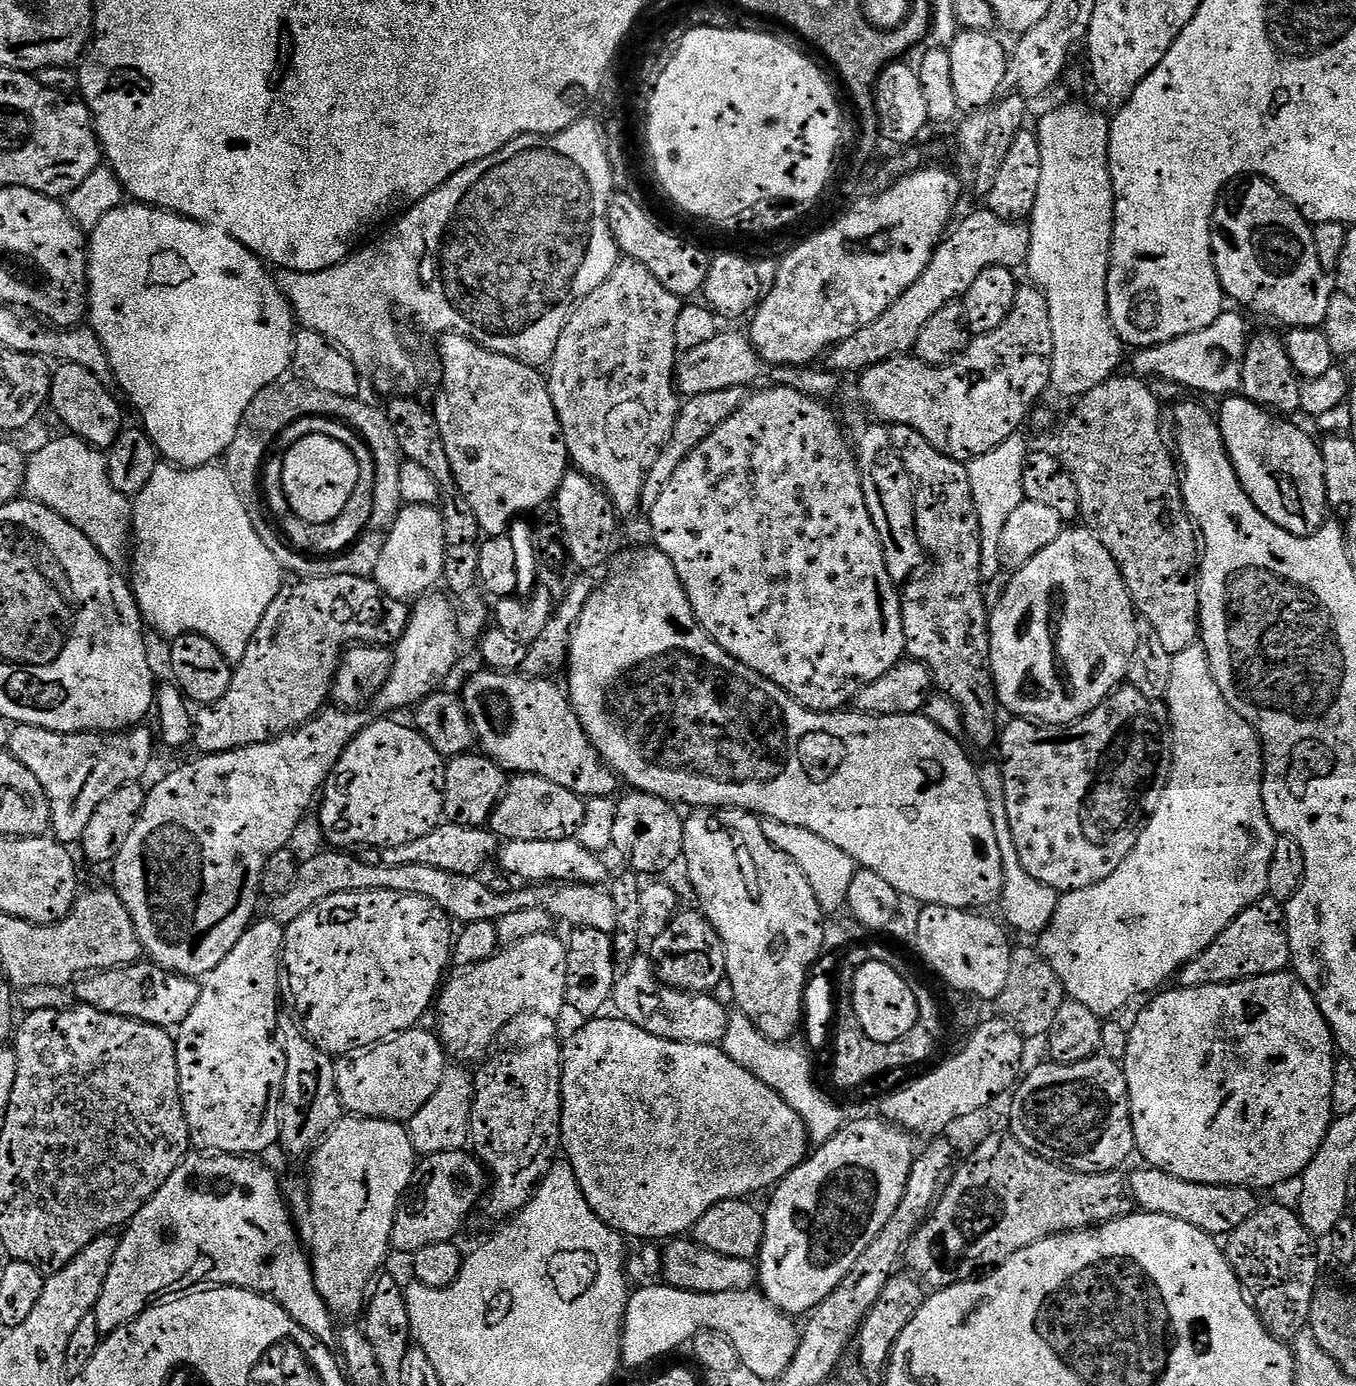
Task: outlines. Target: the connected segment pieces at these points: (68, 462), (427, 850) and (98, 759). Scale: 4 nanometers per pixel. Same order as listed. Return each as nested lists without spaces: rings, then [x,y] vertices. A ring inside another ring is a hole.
[[[63,435],[27,457],[24,470],[27,495],[82,530],[82,534],[94,542],[102,558],[111,564],[123,565],[123,560],[130,556],[133,501],[111,485],[108,457],[101,449],[92,447],[78,436]]]
[[[441,822],[437,828],[430,830],[422,838],[410,842],[406,846],[394,846],[393,848],[360,848],[358,855],[366,866],[434,866],[434,870],[446,870],[450,874],[462,874],[463,876],[476,876],[479,868],[488,859],[495,857],[498,852],[498,838],[487,827],[471,828],[470,826],[458,826]]]
[[[31,723],[13,727],[7,751],[42,782],[42,790],[46,790],[50,802],[50,832],[59,844],[79,845],[98,806],[115,791],[143,781],[152,764],[154,732],[149,728],[137,726],[122,732],[55,732]]]

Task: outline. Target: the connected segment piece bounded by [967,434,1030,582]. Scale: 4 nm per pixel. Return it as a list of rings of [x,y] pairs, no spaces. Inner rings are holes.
[[[1017,434],[1006,438],[1006,442],[1002,442],[1002,446],[994,446],[990,454],[982,454],[978,458],[967,461],[970,490],[974,494],[974,506],[980,527],[980,578],[984,582],[1001,574],[999,542],[1002,539],[1002,532],[1010,519],[1010,514],[1013,514],[1019,504],[1026,499],[1022,486],[1022,474],[1030,445],[1022,437],[1023,435]]]

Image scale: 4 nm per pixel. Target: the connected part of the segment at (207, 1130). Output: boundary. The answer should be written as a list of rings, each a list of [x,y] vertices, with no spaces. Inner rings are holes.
[[[265,918],[257,919],[249,924],[247,930],[238,938],[238,946],[226,954],[213,972],[203,977],[200,997],[194,1010],[190,1010],[190,1018],[182,1022],[175,1033],[176,1057],[178,1058],[178,1078],[180,1079],[180,1101],[184,1104],[184,1117],[188,1123],[188,1139],[191,1147],[200,1154],[223,1154],[225,1156],[251,1156],[259,1157],[260,1152],[267,1148],[276,1148],[280,1139],[280,1098],[279,1093],[284,1090],[286,1082],[286,1062],[288,1057],[282,1044],[276,1041],[276,1007],[282,1004],[282,957],[284,955],[284,929],[285,925],[278,921]]]

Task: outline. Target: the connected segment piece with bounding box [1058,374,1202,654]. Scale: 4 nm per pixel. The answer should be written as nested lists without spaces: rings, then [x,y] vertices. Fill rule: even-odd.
[[[1117,374],[1102,382],[1102,386],[1094,386],[1094,390],[1075,401],[1076,409],[1069,414],[1060,432],[1058,455],[1078,490],[1079,519],[1083,527],[1089,528],[1098,542],[1110,550],[1137,613],[1154,626],[1162,646],[1175,654],[1197,643],[1200,634],[1198,569],[1202,548],[1198,543],[1198,529],[1184,505],[1177,461],[1160,433],[1162,404],[1152,393],[1147,379],[1136,374],[1124,375]]]

